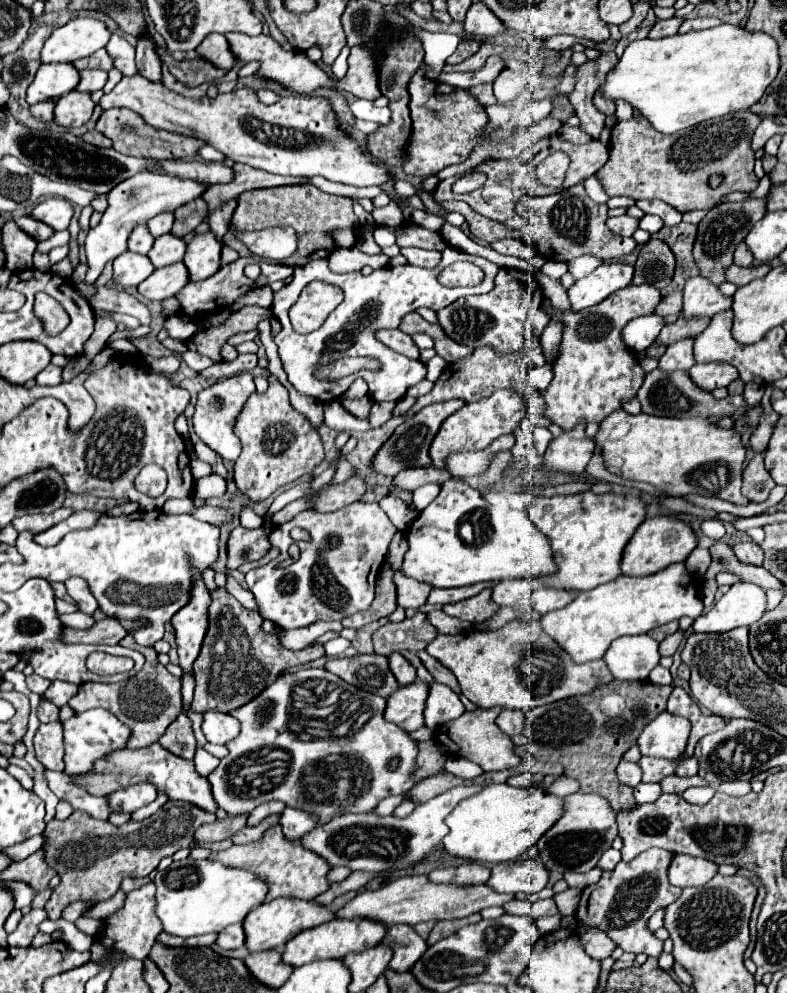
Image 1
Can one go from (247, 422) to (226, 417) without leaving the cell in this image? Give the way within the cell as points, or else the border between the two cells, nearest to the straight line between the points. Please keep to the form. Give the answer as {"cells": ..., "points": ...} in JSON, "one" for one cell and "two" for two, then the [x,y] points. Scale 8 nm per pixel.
{"cells":"two","points":[[234,462],[235,458],[238,458],[241,453],[241,443],[234,433],[234,427],[244,405],[252,396],[252,393],[256,392]]}

